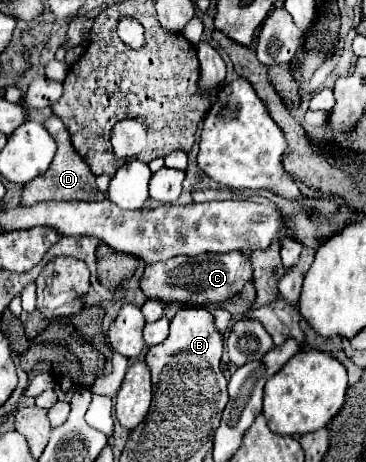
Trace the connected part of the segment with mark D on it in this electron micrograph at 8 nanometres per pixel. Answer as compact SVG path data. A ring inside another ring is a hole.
M56 116L48 118L46 120L46 130L52 134L52 138L56 140L58 144L58 152L54 156L54 162L50 164L48 172L44 172L40 178L32 180L32 184L26 184L24 186L24 192L22 192L22 200L20 204L22 206L30 206L30 204L36 204L36 202L48 202L48 200L104 200L106 196L96 188L96 176L92 174L92 170L88 168L88 164L80 158L80 154L74 152L72 144L70 144L70 136L64 128L64 124L60 120L56 120Z

